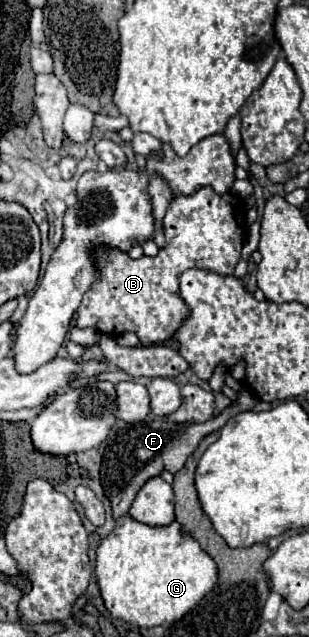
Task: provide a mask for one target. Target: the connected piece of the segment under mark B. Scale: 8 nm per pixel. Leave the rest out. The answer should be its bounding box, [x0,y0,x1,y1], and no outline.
[77,188,243,346]

